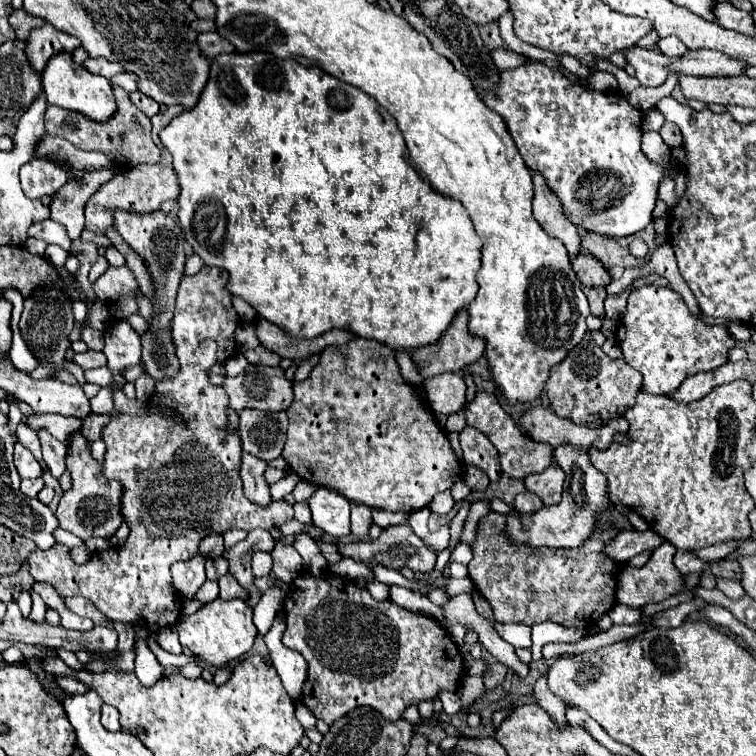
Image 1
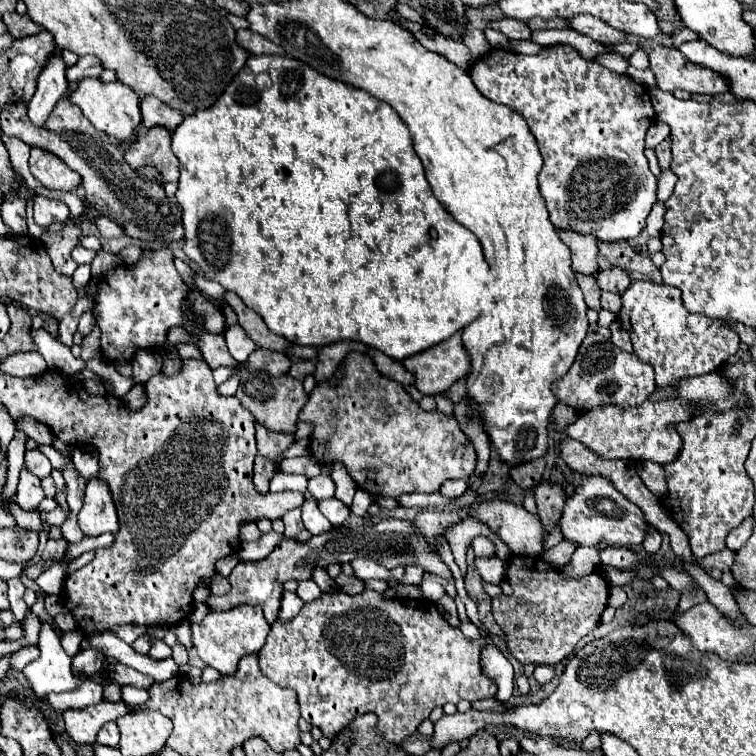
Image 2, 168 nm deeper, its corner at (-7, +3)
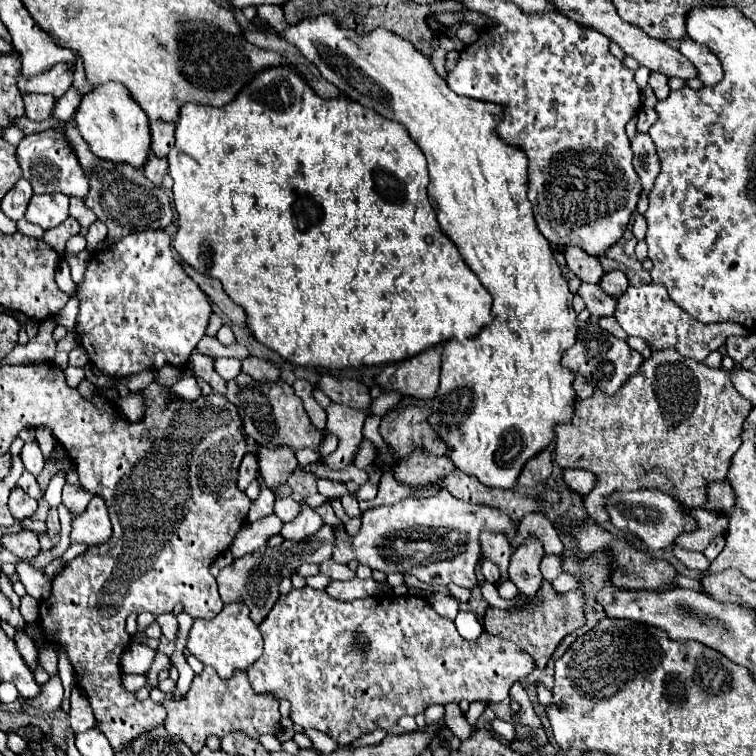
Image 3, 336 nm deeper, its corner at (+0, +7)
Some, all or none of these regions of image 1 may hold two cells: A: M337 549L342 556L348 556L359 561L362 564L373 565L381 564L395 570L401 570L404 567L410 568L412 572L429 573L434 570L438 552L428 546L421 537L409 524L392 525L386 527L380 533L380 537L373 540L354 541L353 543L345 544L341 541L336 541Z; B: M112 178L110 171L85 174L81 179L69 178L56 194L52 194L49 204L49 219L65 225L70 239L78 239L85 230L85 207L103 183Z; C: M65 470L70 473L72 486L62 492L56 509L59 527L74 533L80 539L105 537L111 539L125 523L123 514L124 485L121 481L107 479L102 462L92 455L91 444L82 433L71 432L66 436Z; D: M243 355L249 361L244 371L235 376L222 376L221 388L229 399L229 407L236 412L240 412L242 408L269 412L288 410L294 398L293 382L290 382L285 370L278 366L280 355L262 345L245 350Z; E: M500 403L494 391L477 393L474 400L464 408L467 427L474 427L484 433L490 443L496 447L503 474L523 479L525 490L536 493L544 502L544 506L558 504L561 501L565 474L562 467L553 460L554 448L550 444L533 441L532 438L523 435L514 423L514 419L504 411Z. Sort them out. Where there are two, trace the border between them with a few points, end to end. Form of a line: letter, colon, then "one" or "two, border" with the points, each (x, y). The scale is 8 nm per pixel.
A: one
B: one
C: one
D: two, border (249, 364), (260, 363), (277, 366)
E: two, border (553, 463), (539, 472), (529, 473), (524, 479)

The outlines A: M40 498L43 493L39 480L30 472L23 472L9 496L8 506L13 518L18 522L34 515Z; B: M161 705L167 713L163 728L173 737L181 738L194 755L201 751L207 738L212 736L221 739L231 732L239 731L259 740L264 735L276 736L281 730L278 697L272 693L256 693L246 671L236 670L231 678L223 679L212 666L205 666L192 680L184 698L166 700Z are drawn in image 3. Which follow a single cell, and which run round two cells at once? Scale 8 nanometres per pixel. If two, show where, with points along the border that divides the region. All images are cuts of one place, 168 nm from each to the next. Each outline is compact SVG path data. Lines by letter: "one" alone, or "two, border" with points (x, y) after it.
A: two, border (16, 485), (27, 493), (37, 501)
B: one

